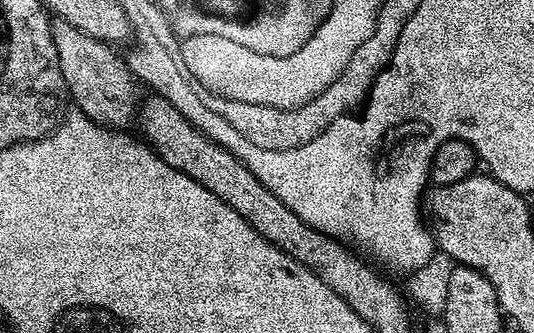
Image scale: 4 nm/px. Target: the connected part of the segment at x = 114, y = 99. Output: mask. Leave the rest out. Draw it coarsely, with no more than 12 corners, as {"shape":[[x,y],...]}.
{"shape":[[51,22],[66,94],[100,127],[126,129],[139,80],[103,40]]}

